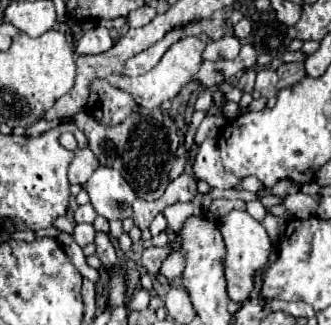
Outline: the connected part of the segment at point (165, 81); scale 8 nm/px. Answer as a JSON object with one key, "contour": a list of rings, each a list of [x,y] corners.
{"contour":[[[183,37],[181,41],[173,43],[167,53],[161,57],[161,61],[151,69],[147,71],[145,75],[139,75],[139,77],[127,77],[127,75],[109,75],[107,81],[117,87],[117,89],[123,89],[127,93],[133,95],[133,99],[137,101],[139,107],[143,109],[157,109],[163,101],[167,99],[173,99],[183,85],[187,85],[193,75],[199,71],[199,65],[201,65],[201,53],[205,49],[205,43],[197,37]]]}

